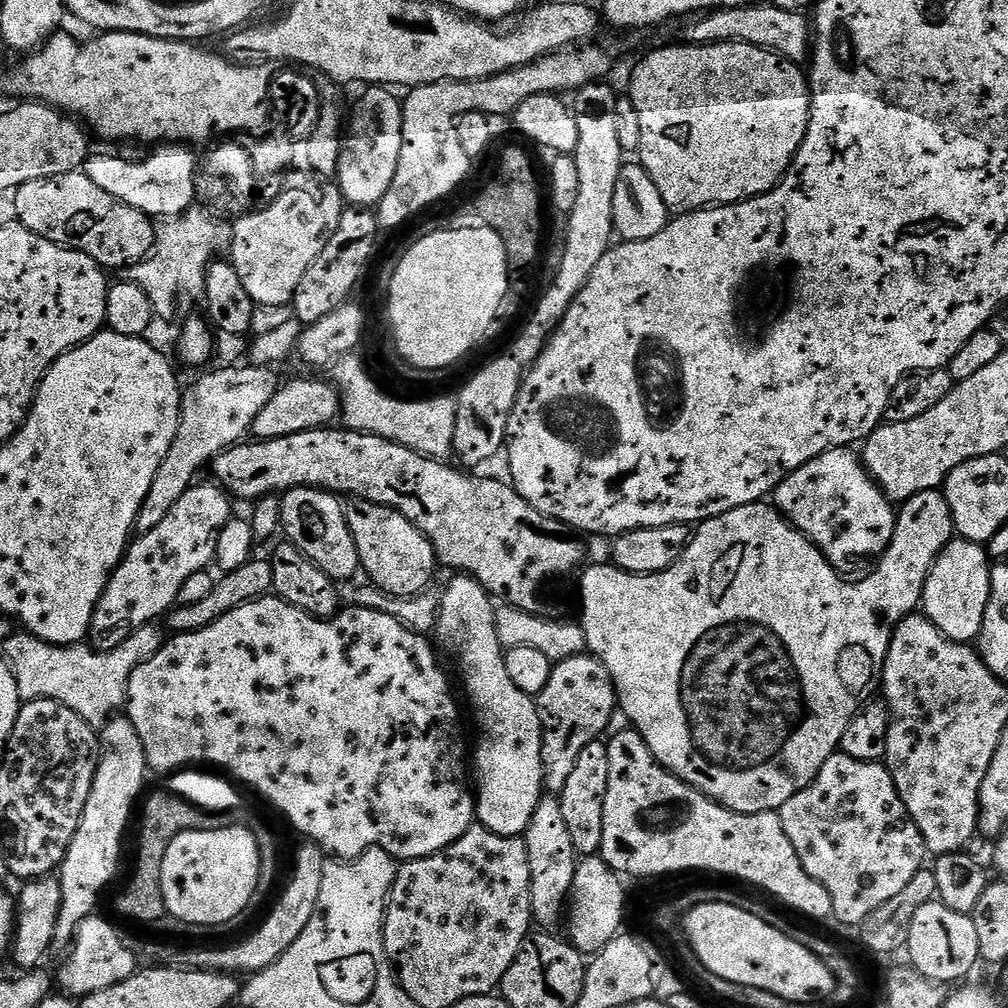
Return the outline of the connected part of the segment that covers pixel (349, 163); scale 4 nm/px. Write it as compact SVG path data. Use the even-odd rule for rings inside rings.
M368 86L363 91L352 112L352 121L349 124L347 121L342 136L334 180L345 205L372 210L382 202L382 198L386 198L386 190L390 190L390 182L394 182L398 170L404 110L401 101L395 100L387 87Z

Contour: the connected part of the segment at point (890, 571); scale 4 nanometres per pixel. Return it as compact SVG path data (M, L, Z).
M943 491L918 494L899 505L894 538L884 555L879 557L875 565L877 568L865 580L856 580L851 584L848 581L851 579L837 572L815 544L807 540L771 503L757 502L738 506L738 510L730 510L726 514L718 514L703 521L691 533L683 556L679 556L675 564L661 572L640 576L611 563L585 567L579 573L578 581L580 580L580 600L584 603L582 627L588 643L587 651L606 666L616 688L619 707L632 723L629 725L642 734L646 746L663 768L667 768L679 780L684 780L690 787L697 788L731 812L775 812L786 802L790 802L794 794L808 787L812 779L820 773L824 763L837 755L842 734L846 734L850 722L860 711L862 701L873 695L872 687L875 684L877 687L881 683L894 630L921 607L926 578L940 551L953 539L952 515Z

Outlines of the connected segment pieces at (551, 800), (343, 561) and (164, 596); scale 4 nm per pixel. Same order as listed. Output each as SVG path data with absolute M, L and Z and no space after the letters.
M548 794L541 799L522 838L530 854L530 902L533 921L541 929L555 929L552 927L559 920L561 923L562 909L569 899L578 863L578 853L574 850L574 842L570 842L570 830L566 826L566 818L562 818L562 806L555 795Z
M289 488L283 493L281 499L281 516L280 523L282 525L283 535L288 536L287 539L294 545L298 550L302 550L306 554L306 558L310 558L310 562L317 564L325 574L331 578L333 582L341 582L340 580L348 580L351 578L355 572L359 573L361 571L360 559L358 558L358 546L354 546L354 538L350 534L350 526L346 522L346 508L342 503L340 505L341 497L339 495L333 494L322 488Z
M197 482L178 498L159 526L137 535L129 543L128 551L96 604L90 629L91 647L97 652L109 652L122 646L130 634L159 621L159 616L163 617L176 604L182 582L186 582L190 574L205 571L215 561L218 534L222 534L222 526L234 516L231 503L219 484Z

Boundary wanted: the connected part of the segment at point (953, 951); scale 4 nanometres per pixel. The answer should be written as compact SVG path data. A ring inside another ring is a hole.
M939 898L926 902L926 906L920 907L918 914L914 914L914 922L910 922L910 938L906 955L909 956L911 967L920 975L941 986L949 986L955 980L960 980L975 964L981 963L980 947L978 946L978 929L974 927L971 915L967 912L950 910Z

